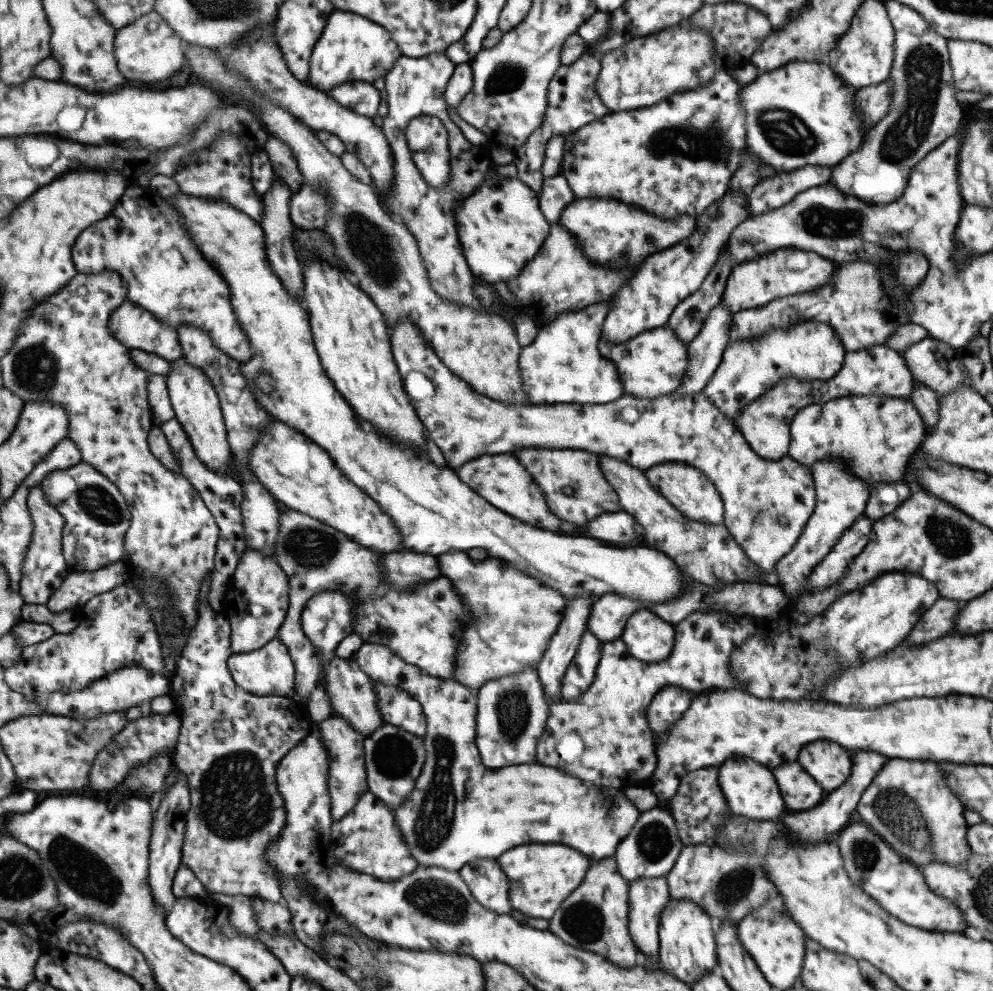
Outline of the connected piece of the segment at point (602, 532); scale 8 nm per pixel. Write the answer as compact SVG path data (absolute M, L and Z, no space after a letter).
M625 511L604 513L587 525L591 538L605 540L612 546L633 547L641 545L641 536L635 533L634 520Z

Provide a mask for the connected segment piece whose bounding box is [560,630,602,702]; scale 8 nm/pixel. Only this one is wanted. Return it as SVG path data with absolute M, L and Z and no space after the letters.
M585 630L581 635L572 662L568 664L561 681L561 700L575 702L593 682L601 645L602 642L589 631Z

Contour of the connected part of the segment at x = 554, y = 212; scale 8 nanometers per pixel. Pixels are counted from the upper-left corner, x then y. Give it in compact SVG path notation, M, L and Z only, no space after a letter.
M559 174L542 180L541 192L537 199L543 218L548 223L555 224L561 211L575 198L567 181Z

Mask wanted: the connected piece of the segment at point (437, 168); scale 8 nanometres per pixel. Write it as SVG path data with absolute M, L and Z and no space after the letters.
M434 116L412 118L405 129L406 143L415 170L431 188L442 188L450 177L448 134Z

